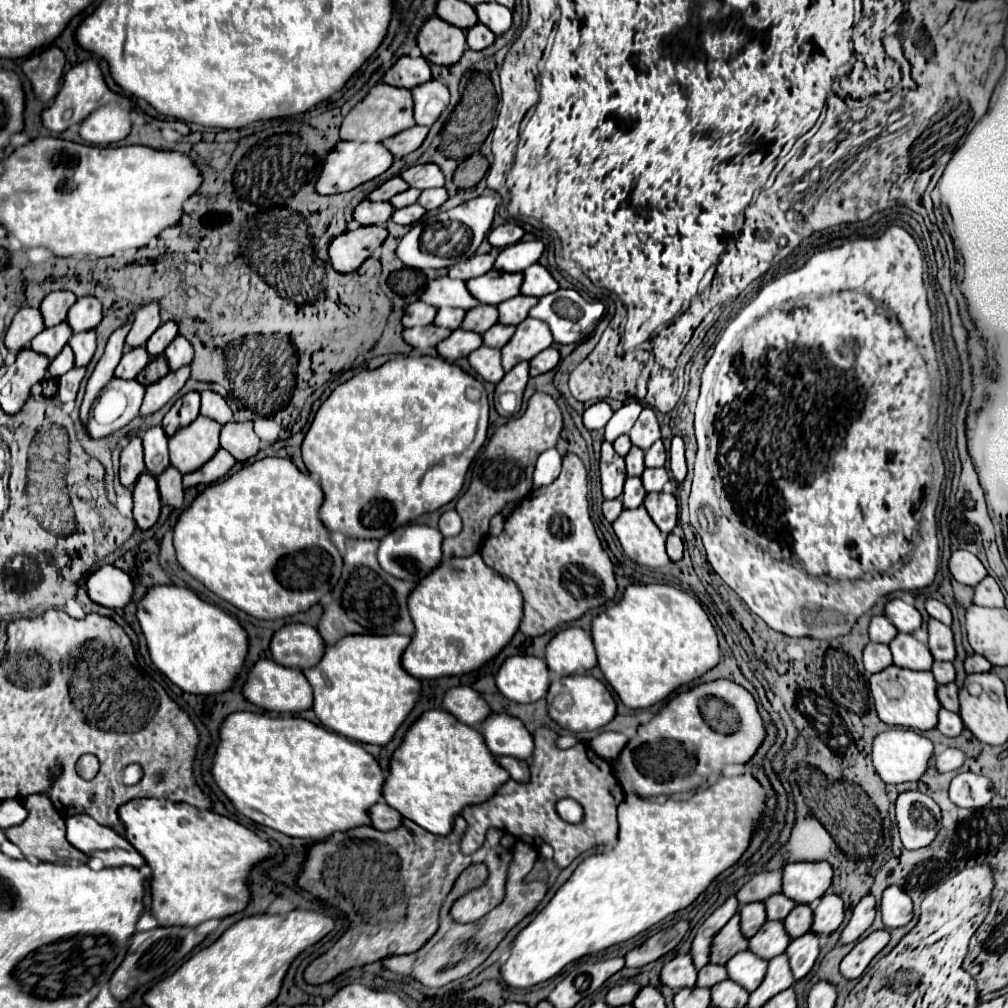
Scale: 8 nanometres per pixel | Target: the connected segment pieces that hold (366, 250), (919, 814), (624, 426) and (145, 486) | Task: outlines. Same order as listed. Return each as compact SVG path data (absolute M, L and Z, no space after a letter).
M369 225L355 231L345 231L337 239L333 239L329 247L333 267L339 273L357 271L365 263L365 259L369 259L371 253L377 247L381 247L387 235L389 231L381 225Z
M905 791L897 799L897 827L905 849L927 847L941 829L941 809L925 793Z
M631 401L631 403L623 405L619 411L615 411L615 415L609 419L609 423L605 427L605 439L613 443L619 435L629 433L637 421L641 409L643 409L643 405L639 401Z
M141 475L137 479L137 487L133 489L133 517L141 531L151 529L161 513L161 501L159 501L159 489L153 475Z

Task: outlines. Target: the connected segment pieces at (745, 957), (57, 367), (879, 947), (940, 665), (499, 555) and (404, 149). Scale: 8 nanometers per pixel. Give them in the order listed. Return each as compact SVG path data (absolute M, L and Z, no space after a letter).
M751 951L737 953L735 957L731 957L727 961L725 967L727 967L729 979L739 983L741 987L745 987L749 993L761 985L761 981L765 979L765 973L767 973L767 961L753 955Z
M65 345L63 351L51 361L51 365L49 365L49 375L51 375L53 379L59 379L59 377L65 375L73 365L75 365L75 361L73 361L73 351L71 351L69 345Z
M887 929L875 931L875 933L867 935L867 937L863 937L855 945L855 949L841 961L843 979L847 979L847 981L859 979L863 975L863 971L867 969L867 965L873 961L873 957L885 949L889 939L891 939L891 933Z
M935 661L931 673L935 675L935 679L937 679L939 685L947 685L947 683L953 683L955 681L955 667L953 667L953 663Z
M567 453L563 459L565 463L559 479L547 487L533 489L531 495L525 497L505 519L503 533L499 537L485 539L481 547L485 563L493 567L497 573L513 579L521 587L521 593L525 595L525 617L521 621L521 631L529 637L545 635L563 623L581 619L589 609L605 607L617 595L613 561L609 553L603 549L595 525L589 517L587 471L577 455Z
M415 125L415 127L411 127L411 129L401 131L401 133L395 135L395 137L385 139L383 145L395 155L395 159L401 159L401 157L413 153L415 149L419 149L421 143L425 141L427 133L429 133L427 127L419 127L419 125Z

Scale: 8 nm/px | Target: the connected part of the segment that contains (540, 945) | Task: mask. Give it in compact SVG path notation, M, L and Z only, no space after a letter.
M753 775L719 777L715 785L695 793L687 801L655 803L627 793L619 805L619 839L611 853L589 855L557 891L551 903L525 927L511 947L511 957L501 967L501 975L511 987L527 989L555 977L565 965L579 957L609 949L647 931L671 913L689 907L717 875L733 867L747 851L761 819L767 811L767 793Z

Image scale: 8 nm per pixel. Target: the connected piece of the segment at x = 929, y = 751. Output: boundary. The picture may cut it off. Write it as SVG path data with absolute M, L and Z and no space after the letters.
M891 729L877 735L877 739L873 741L873 767L885 783L897 785L907 781L919 781L929 769L929 761L933 759L933 753L935 747L925 735L915 733L911 729Z

